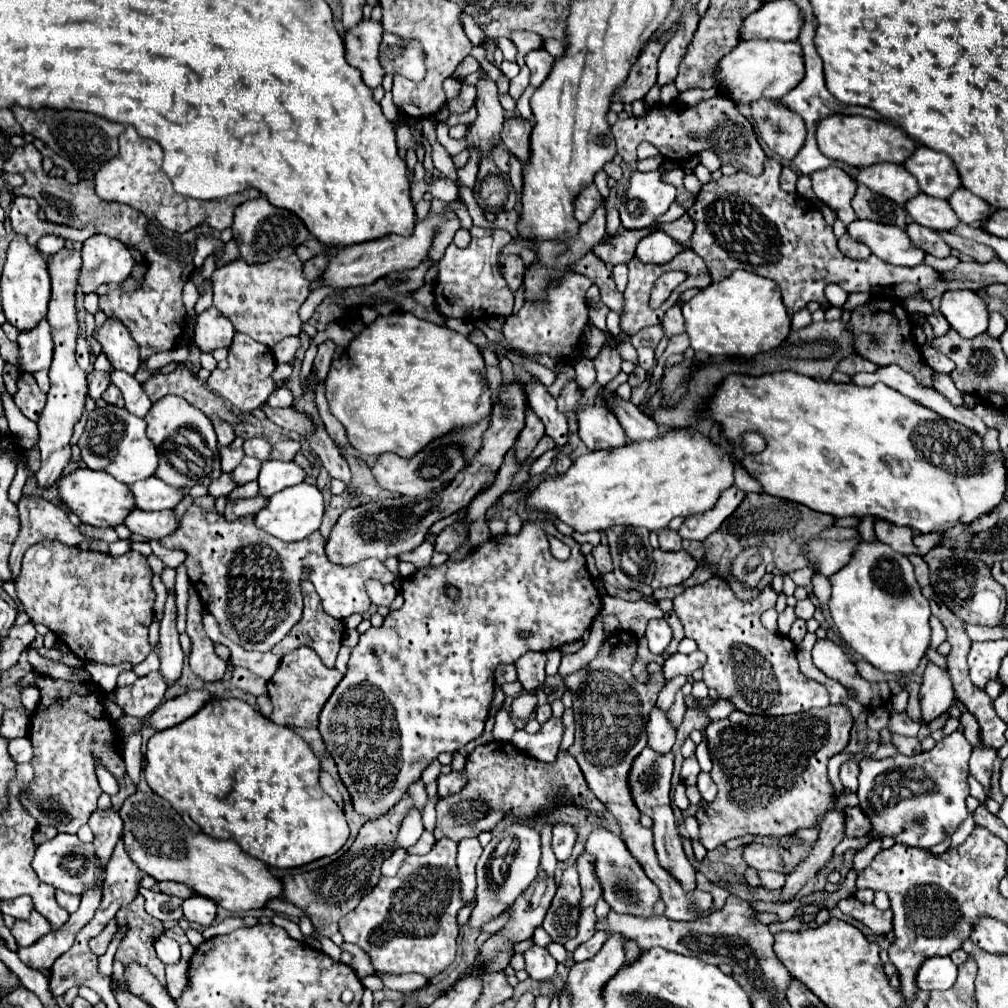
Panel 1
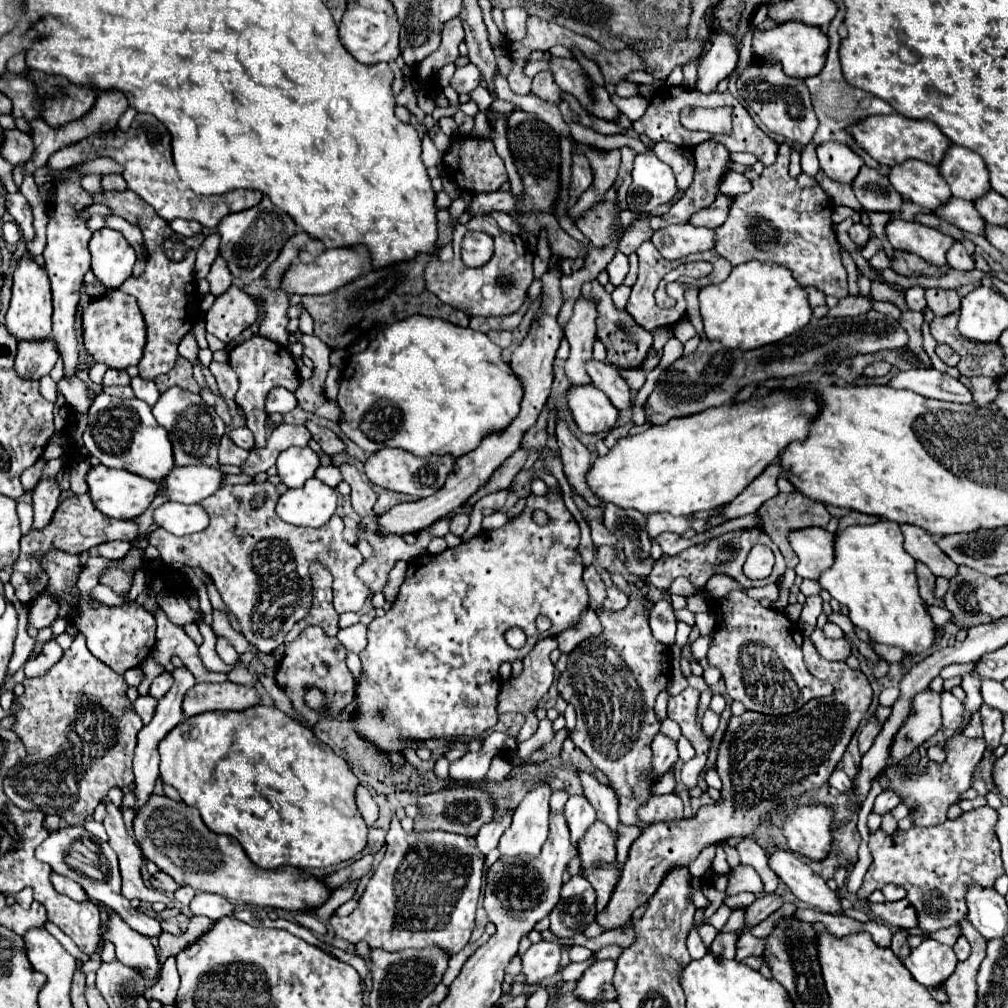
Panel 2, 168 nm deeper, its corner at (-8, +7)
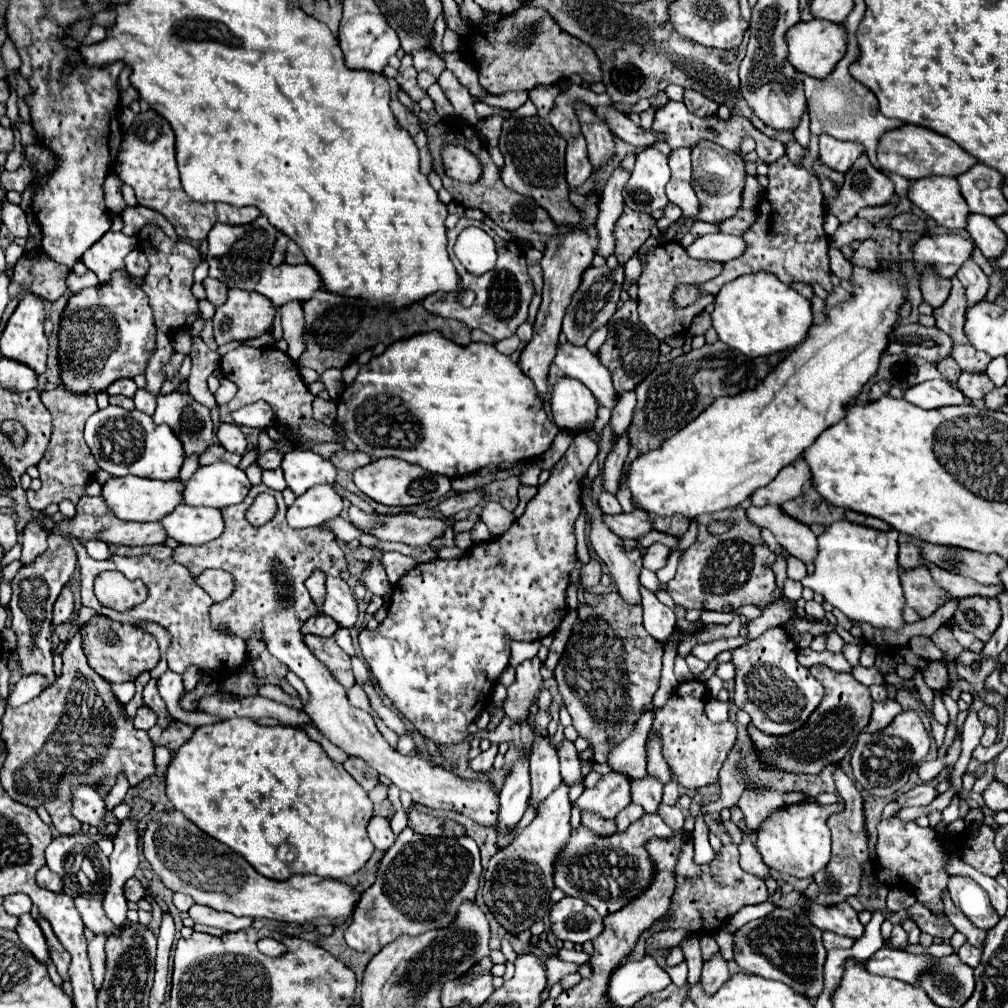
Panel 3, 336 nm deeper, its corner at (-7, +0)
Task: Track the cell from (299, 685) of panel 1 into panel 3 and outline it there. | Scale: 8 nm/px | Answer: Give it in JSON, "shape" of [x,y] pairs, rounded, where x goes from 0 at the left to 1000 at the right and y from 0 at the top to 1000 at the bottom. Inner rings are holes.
{"shape":[[[306,629],[302,635],[304,635],[306,643],[313,649],[313,653],[319,655],[327,663],[331,673],[343,685],[347,685],[351,681],[347,651],[333,639],[333,635],[331,633],[321,633],[321,631],[312,631],[312,629]]]}

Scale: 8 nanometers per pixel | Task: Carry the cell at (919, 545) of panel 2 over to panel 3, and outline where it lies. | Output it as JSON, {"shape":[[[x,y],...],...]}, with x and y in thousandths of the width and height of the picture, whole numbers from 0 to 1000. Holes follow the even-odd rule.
{"shape":[[[921,560],[923,569],[927,571],[927,575],[938,585],[942,587],[946,593],[960,593],[960,591],[974,591],[974,593],[990,593],[990,589],[996,585],[994,581],[976,581],[970,579],[964,573],[956,573],[950,569],[942,569],[938,565],[933,565],[931,562]]]}

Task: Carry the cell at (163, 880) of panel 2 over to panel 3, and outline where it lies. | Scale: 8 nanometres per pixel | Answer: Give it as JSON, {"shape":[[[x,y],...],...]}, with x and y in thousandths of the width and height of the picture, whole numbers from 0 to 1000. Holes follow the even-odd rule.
{"shape":[[[135,871],[125,875],[125,893],[127,895],[137,895],[139,891],[143,891],[143,881],[139,879],[139,875]]]}

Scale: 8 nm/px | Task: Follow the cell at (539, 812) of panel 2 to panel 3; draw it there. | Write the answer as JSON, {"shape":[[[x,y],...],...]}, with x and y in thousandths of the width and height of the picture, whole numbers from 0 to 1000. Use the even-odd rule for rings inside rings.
{"shape":[[[530,724],[530,740],[526,748],[526,774],[526,792],[530,800],[534,800],[558,776],[552,742],[546,738],[546,732],[532,728],[532,724]]]}

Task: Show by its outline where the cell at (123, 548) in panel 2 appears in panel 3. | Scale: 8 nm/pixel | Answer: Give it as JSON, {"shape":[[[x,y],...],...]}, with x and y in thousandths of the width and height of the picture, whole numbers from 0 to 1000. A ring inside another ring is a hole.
{"shape":[[[87,536],[87,540],[83,540],[83,544],[93,556],[107,556],[107,552],[111,552],[107,542],[101,536]]]}

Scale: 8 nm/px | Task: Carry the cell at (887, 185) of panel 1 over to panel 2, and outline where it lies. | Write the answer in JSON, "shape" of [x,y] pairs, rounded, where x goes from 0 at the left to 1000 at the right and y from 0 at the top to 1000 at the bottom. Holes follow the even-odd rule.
{"shape":[[[902,158],[894,164],[884,166],[880,176],[896,195],[922,209],[943,195],[941,184],[936,180],[936,176],[932,176],[930,166],[910,158]]]}

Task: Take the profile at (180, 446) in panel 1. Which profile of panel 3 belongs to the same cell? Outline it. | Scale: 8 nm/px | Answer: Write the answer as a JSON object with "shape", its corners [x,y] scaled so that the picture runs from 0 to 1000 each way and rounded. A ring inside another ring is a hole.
{"shape":[[[185,389],[159,391],[153,409],[155,421],[167,421],[181,437],[185,452],[190,448],[200,450],[212,438],[212,423],[208,407],[190,397]]]}

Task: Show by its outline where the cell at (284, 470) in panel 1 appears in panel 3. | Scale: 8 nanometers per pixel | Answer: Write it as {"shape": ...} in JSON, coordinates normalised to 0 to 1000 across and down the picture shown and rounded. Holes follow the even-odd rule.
{"shape":[[[288,446],[280,456],[280,466],[286,484],[294,492],[302,490],[313,480],[331,480],[333,476],[333,464],[329,462],[329,458],[321,456],[310,446]]]}

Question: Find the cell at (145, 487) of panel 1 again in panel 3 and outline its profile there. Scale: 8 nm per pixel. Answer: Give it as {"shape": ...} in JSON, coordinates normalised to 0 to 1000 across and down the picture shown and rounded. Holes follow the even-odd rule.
{"shape":[[[218,456],[192,468],[185,478],[183,498],[188,502],[224,504],[238,500],[246,492],[248,484],[250,480],[246,472],[236,462]]]}

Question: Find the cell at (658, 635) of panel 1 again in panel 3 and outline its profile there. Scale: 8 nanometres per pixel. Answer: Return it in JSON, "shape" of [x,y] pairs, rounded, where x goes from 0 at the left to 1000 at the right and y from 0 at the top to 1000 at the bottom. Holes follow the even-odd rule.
{"shape":[[[635,583],[635,587],[637,587],[637,603],[639,603],[639,623],[653,637],[661,637],[661,633],[669,627],[669,621],[671,621],[669,607],[663,601],[659,601],[641,583]]]}

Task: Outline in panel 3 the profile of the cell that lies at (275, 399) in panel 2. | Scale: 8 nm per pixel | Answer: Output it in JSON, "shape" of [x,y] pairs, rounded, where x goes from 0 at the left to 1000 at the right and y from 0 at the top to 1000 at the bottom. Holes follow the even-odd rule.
{"shape":[[[254,399],[246,401],[234,409],[230,409],[230,415],[236,423],[250,423],[250,425],[264,425],[270,421],[272,411],[264,399]]]}

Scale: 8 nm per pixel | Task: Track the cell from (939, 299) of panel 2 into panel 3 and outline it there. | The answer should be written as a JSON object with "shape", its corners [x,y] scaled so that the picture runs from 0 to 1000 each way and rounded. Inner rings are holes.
{"shape":[[[917,266],[915,268],[915,278],[913,278],[913,288],[915,288],[917,298],[925,306],[931,306],[931,304],[937,302],[937,298],[942,292],[942,278],[933,276],[929,270],[925,270],[925,266]]]}

